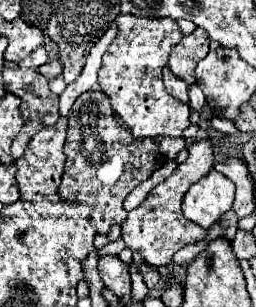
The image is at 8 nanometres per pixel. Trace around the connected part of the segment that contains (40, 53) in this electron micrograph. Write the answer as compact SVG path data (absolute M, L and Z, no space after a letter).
M38 47L38 49L32 51L26 59L22 59L18 65L20 65L20 67L28 67L28 69L38 69L38 67L44 65L44 63L48 63L48 53L46 53L44 47Z

